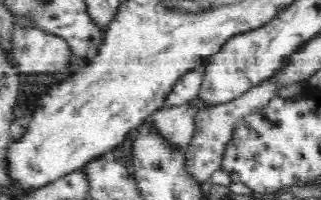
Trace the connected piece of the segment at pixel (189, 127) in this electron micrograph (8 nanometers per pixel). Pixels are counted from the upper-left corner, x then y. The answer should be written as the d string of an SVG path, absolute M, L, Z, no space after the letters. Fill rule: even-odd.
M189 102L173 107L163 107L151 114L151 121L165 139L184 150L196 134L198 113L199 110L190 106Z

